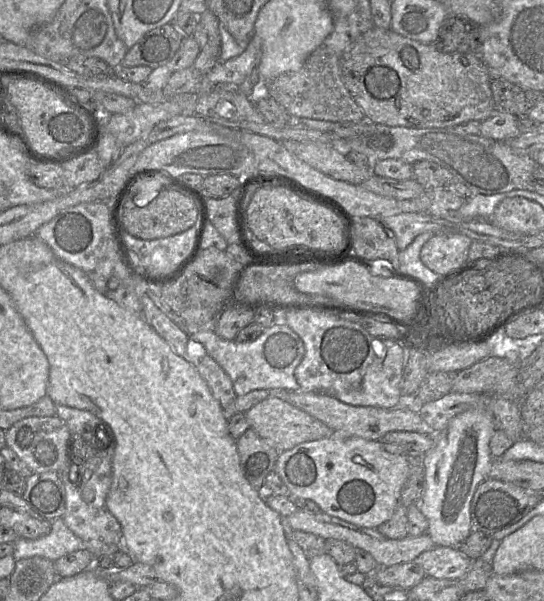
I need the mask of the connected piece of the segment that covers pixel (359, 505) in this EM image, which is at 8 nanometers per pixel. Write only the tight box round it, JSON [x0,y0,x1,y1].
[274,432,411,528]

